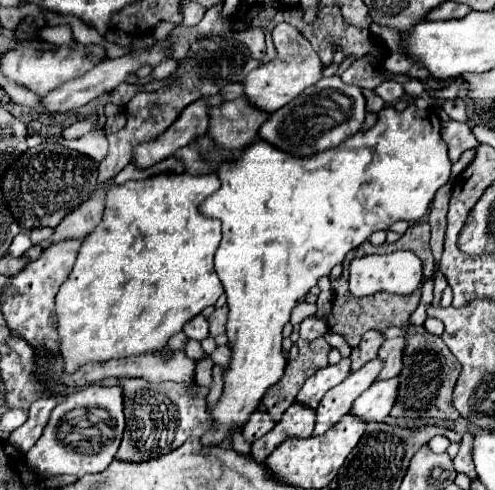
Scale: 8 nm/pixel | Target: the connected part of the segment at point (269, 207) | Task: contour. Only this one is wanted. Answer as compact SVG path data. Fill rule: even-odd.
M387 105L377 113L377 123L369 131L355 133L335 149L299 159L257 139L241 151L237 161L219 167L221 189L209 195L199 211L223 223L223 239L215 253L215 271L227 295L229 319L225 331L231 359L223 373L223 393L209 409L213 429L199 439L203 447L217 447L225 439L231 439L235 431L243 429L249 415L259 407L265 391L283 377L287 359L281 349L281 329L289 323L291 309L309 293L317 279L329 275L329 271L341 263L351 249L367 241L371 233L387 231L395 221L419 221L427 213L433 195L451 175L447 145L439 129L441 121L431 109L419 111L417 107L407 107L405 111L393 111L393 107ZM307 253L321 255L317 263L307 263Z

